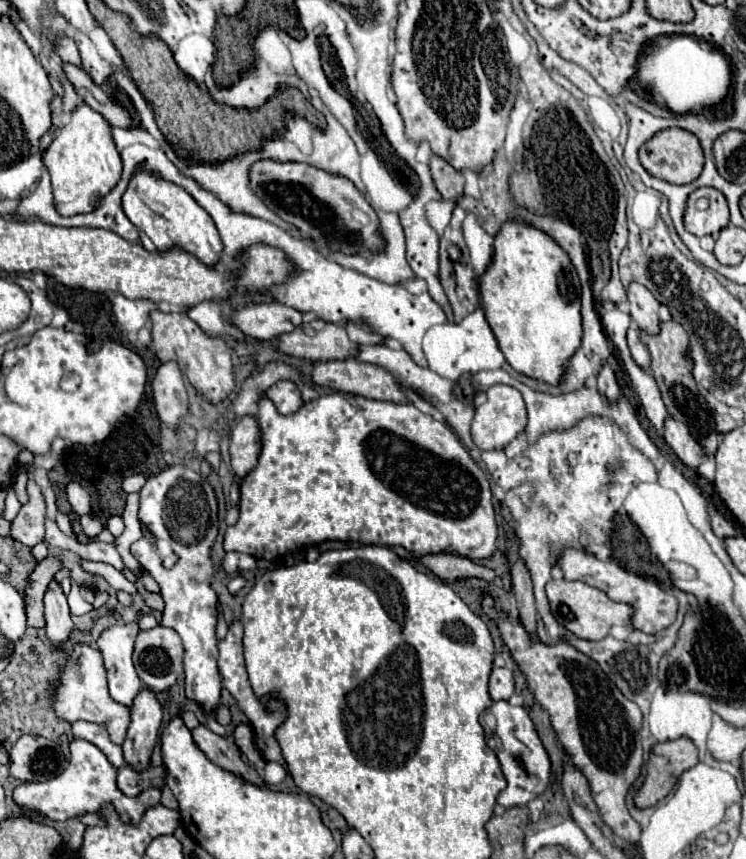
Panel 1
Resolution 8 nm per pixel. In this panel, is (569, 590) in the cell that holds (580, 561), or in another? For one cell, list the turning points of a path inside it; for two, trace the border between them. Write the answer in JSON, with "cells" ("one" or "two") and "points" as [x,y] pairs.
{"cells":"two","points":[[561,574],[563,578],[583,581],[596,589],[601,589],[614,601],[632,605],[634,607],[632,629]]}

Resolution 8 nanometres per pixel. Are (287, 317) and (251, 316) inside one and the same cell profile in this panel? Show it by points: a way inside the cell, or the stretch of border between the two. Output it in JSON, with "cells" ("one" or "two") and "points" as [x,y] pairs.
{"cells":"one","points":[[259,310]]}

